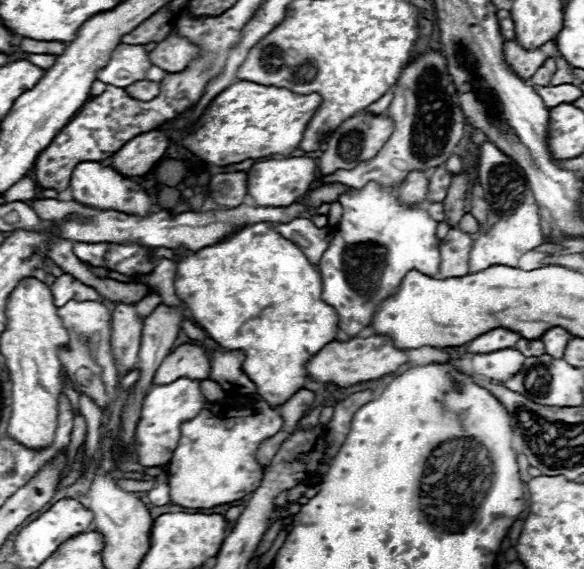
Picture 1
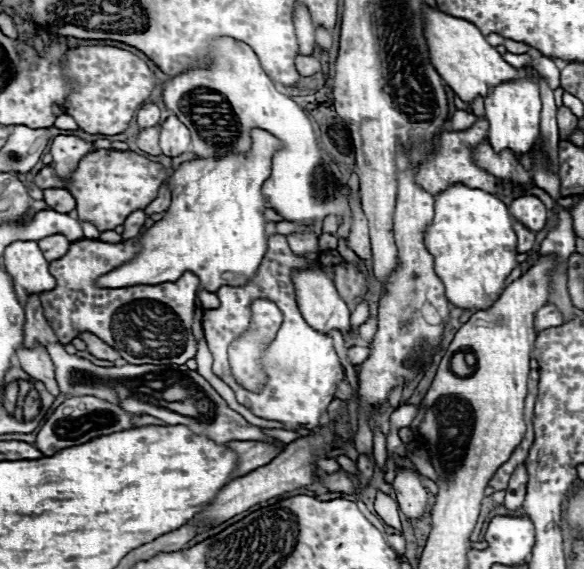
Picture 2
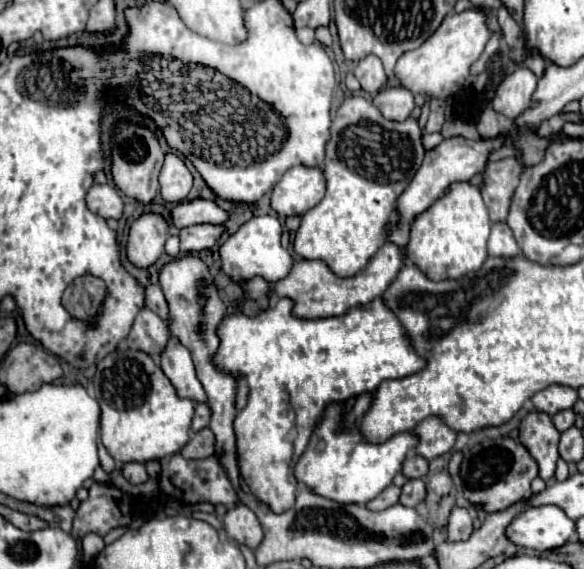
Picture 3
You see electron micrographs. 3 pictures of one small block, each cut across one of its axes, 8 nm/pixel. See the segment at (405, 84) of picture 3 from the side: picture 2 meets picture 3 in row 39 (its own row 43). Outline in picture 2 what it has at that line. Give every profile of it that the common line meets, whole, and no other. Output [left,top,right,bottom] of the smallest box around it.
[424,6,520,106]

